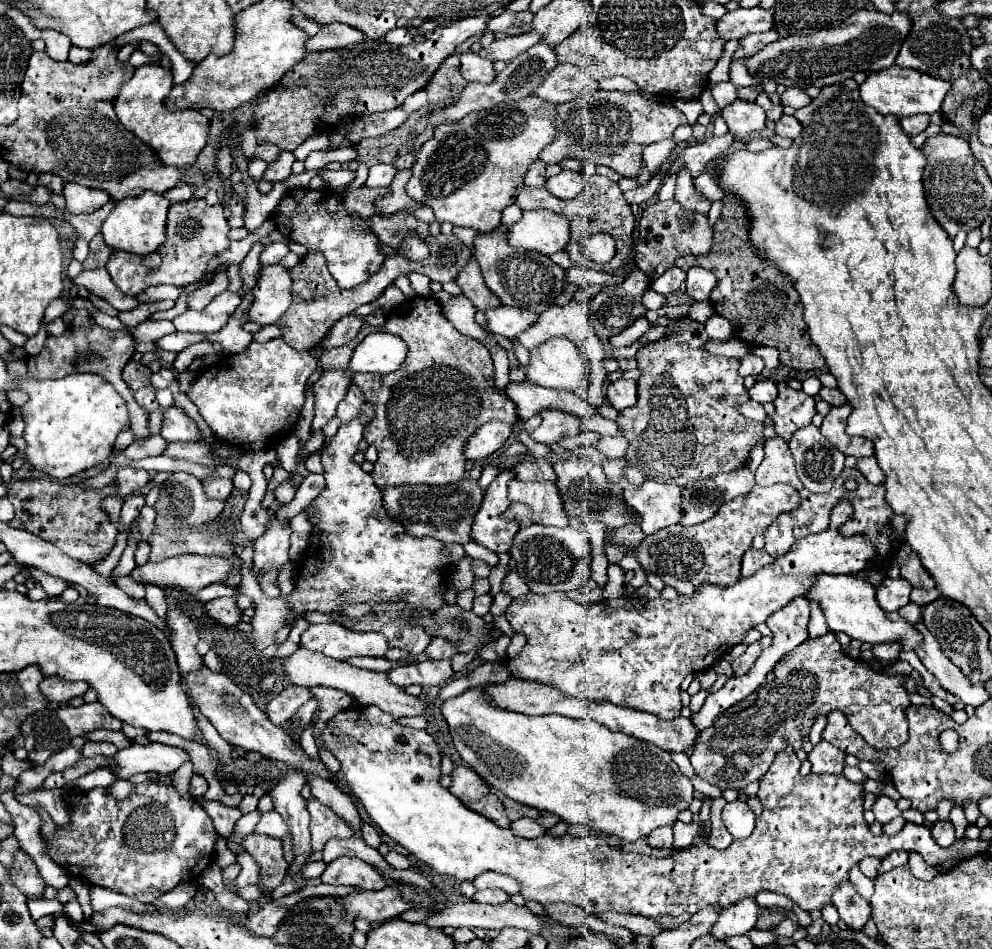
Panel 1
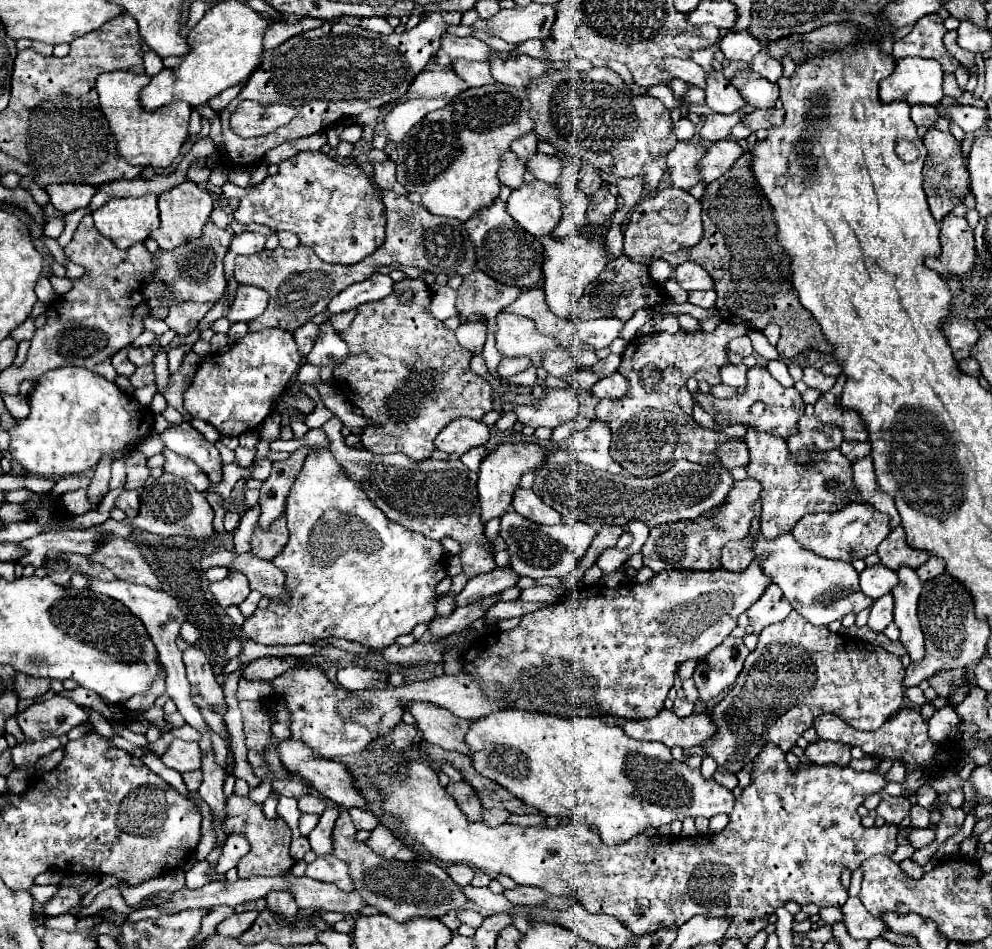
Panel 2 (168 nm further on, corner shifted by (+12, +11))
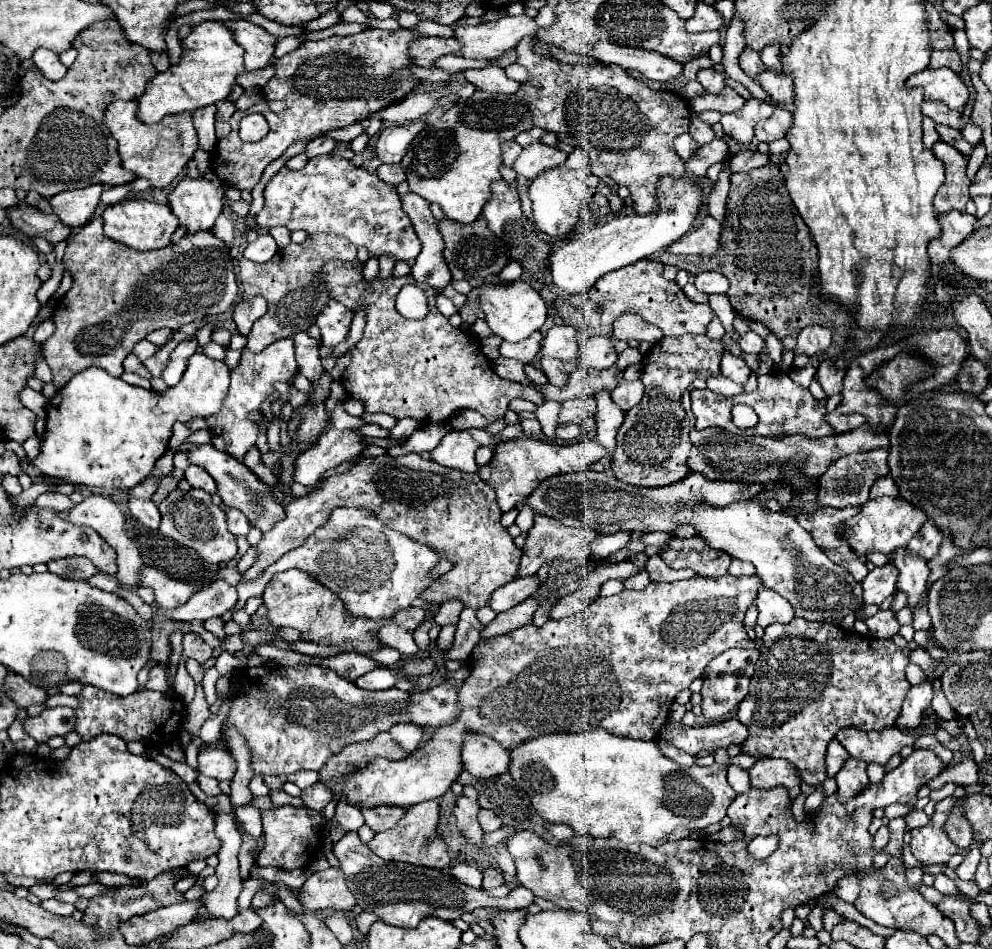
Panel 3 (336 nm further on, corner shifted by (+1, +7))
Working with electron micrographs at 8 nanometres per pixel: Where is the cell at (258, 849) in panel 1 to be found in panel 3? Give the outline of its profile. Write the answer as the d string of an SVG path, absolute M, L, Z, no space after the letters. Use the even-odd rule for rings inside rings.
M280 806L262 812L263 833L266 834L265 847L257 857L259 867L274 867L280 870L306 868L312 860L312 850L318 840L322 840L322 814L306 806Z

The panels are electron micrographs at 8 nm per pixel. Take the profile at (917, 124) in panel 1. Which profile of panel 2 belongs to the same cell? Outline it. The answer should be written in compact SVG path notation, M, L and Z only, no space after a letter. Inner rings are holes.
M915 104L915 106L911 106L911 120L917 126L931 128L937 116L939 114L937 114L937 108L935 106L927 106L927 104Z

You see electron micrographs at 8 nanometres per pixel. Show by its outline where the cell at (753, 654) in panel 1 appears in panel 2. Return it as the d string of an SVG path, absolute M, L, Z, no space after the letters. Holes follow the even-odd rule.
M729 636L723 644L713 648L711 654L699 660L699 666L693 674L693 680L699 688L699 700L709 702L721 690L731 686L739 672L743 670L747 656L749 650L743 638Z

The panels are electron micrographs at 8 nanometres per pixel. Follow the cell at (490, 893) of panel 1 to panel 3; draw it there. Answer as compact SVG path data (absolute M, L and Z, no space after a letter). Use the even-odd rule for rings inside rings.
M490 866L484 870L482 888L496 888L496 886L504 886L504 872L496 866Z

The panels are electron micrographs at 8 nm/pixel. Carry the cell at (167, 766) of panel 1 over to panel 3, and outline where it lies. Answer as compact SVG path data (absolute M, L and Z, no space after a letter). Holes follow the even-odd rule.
M208 748L200 752L198 768L200 768L200 774L232 782L236 772L236 760L228 752L224 752L224 748Z

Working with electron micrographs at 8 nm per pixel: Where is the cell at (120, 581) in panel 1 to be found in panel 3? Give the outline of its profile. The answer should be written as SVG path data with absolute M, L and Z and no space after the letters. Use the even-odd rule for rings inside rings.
M78 556L52 560L52 562L48 562L48 570L62 578L74 578L74 580L88 580L90 576L98 574L98 568L94 568L94 564L90 564L90 560L78 558Z

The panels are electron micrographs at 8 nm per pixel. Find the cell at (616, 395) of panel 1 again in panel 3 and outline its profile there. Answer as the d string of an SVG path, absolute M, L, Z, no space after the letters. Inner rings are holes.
M640 380L636 382L620 382L614 390L612 390L612 400L622 408L622 410L630 410L634 408L640 400L642 400L642 394L644 394L644 384Z

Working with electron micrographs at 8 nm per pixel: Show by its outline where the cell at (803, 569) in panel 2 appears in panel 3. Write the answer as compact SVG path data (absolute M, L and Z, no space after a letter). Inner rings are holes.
M754 500L732 502L724 508L710 506L710 504L696 504L696 506L678 504L678 506L680 510L674 516L676 524L690 524L696 530L696 536L700 536L710 548L722 550L736 560L752 562L764 586L782 594L792 604L794 614L798 618L814 620L814 622L824 622L828 618L844 618L846 614L854 614L862 604L860 582L856 582L848 572L842 572L842 568L838 568L832 560L828 560L826 554L822 554L822 550L814 544L812 536L802 526L798 526L798 522L792 516L784 512L764 512L762 504Z

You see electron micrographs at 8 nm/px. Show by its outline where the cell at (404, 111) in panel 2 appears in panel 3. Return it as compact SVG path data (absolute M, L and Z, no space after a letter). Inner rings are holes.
M424 122L386 128L376 142L376 158L382 164L398 164L404 158L410 142L422 128L424 128Z

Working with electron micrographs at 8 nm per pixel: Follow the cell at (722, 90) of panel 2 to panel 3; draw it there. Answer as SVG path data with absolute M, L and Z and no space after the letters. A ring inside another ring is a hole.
M702 68L698 70L698 82L706 88L706 92L712 92L712 94L720 94L726 84L724 84L724 74L718 74L714 68Z

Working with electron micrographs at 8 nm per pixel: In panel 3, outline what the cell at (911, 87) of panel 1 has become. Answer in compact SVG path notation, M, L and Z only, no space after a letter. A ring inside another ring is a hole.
M926 68L908 78L908 86L922 86L926 100L940 100L952 110L962 110L970 100L966 82L950 68Z

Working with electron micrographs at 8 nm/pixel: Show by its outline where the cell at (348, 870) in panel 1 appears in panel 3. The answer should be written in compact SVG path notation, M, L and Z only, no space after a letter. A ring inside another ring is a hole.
M336 868L314 872L302 884L298 900L306 910L334 908L334 910L348 912L348 910L352 910L356 906L354 896L348 890L342 872L336 870Z

